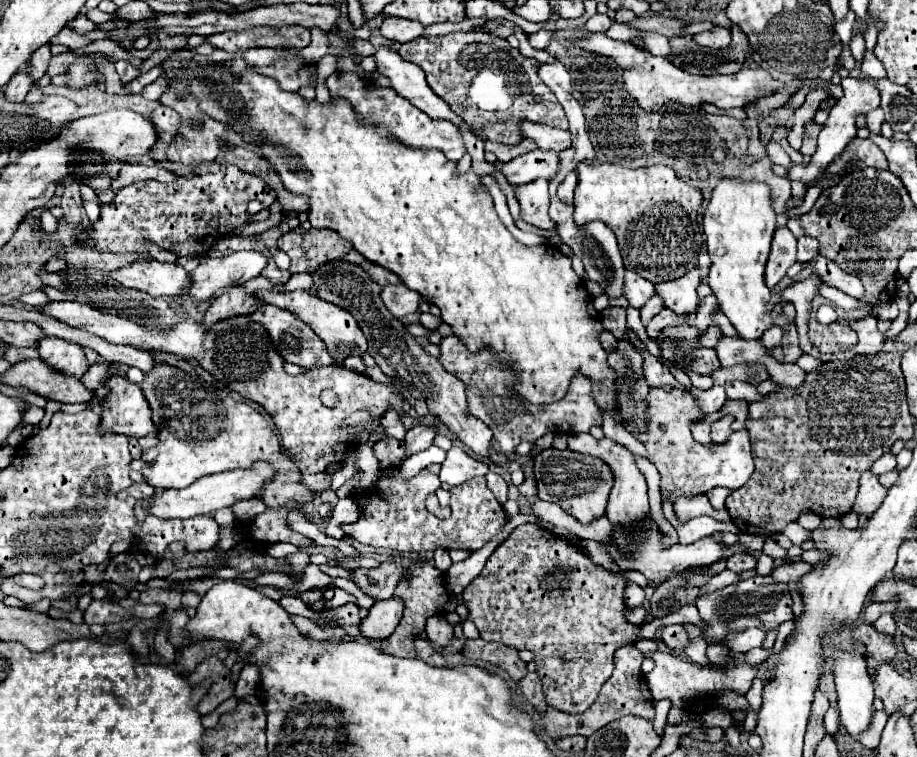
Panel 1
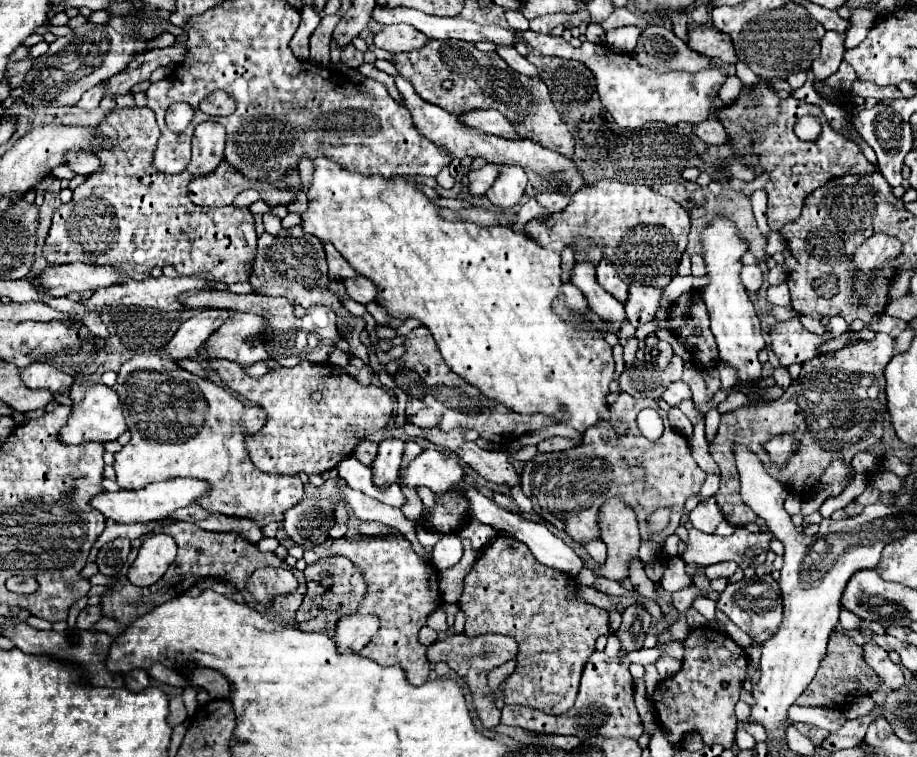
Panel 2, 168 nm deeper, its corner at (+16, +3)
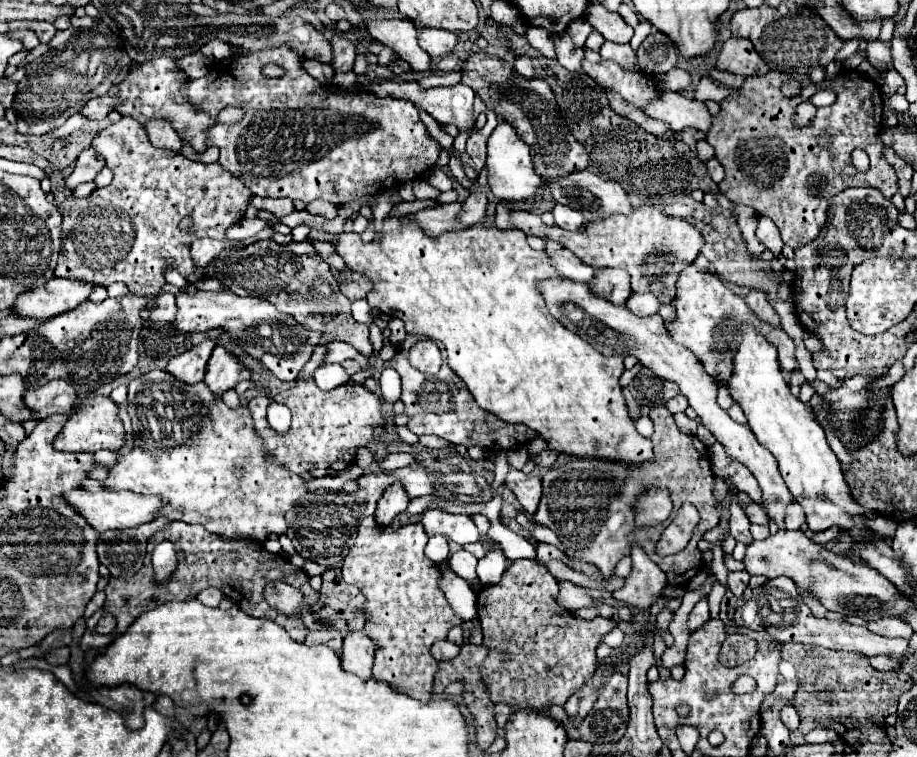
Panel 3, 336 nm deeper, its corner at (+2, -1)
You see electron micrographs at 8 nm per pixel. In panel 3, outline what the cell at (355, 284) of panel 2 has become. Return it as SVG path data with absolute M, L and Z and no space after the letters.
M344 271L344 277L346 277L346 283L344 283L344 285L340 283L342 293L344 293L350 301L366 299L366 295L368 295L370 289L372 289L372 281L370 281L366 275L354 273L354 271Z

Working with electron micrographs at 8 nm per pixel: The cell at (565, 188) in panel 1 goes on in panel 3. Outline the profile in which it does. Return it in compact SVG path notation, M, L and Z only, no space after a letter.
M556 203L556 207L554 207L552 213L554 213L554 219L556 219L556 225L562 227L562 229L576 231L578 227L584 225L584 217L582 217L582 213L580 213L580 211L574 211L574 209L566 207L566 205Z

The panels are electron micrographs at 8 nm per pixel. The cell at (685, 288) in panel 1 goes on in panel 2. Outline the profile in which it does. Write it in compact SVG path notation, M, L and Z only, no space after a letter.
M630 285L628 299L626 299L626 317L634 327L640 327L646 321L654 319L654 313L658 309L662 289L656 287L642 287L642 285Z

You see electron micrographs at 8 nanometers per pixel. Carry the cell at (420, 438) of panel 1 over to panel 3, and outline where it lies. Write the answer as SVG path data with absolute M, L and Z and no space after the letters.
M402 483L390 485L390 487L384 491L382 499L378 501L378 507L376 507L376 513L374 513L374 519L376 519L378 527L390 525L392 519L394 519L398 513L406 511L408 501L410 501L410 499L408 499L406 491L402 489Z

